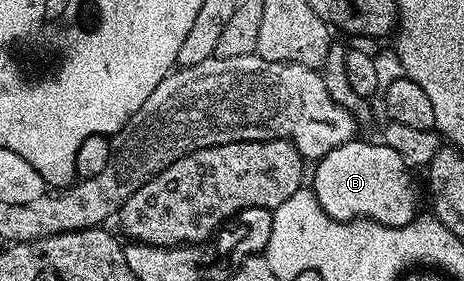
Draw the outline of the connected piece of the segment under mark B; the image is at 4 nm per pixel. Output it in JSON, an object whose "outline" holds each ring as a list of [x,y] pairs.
{"outline":[[[353,139],[315,162],[311,188],[325,213],[338,222],[365,218],[384,226],[404,226],[413,221],[418,209],[418,193],[410,179],[410,169],[398,151],[387,144]]]}

